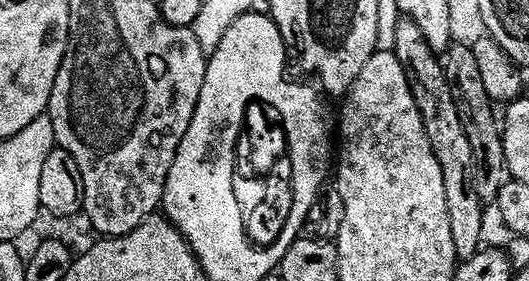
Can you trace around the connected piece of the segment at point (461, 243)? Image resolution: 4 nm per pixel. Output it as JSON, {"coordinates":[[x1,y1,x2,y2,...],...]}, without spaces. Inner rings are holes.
{"coordinates":[[402,19,399,31,395,31,392,52,407,71,419,115,423,115,423,127,427,127,427,139,431,139,435,159,439,159,439,167,443,167,443,187,447,187,447,215,451,215,451,239,455,239,455,251,461,261,470,261,483,248,481,236,485,233,487,205,477,194,475,151,471,151,467,131,463,131,463,119,459,119,459,107,445,74,445,66,431,43,427,43,418,24,408,19]]}

